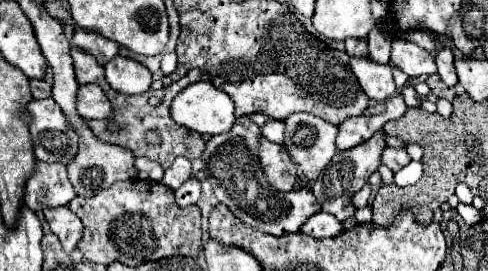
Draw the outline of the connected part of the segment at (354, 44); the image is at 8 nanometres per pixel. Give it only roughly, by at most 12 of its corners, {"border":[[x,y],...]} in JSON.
{"border":[[348,39],[350,57],[368,57],[366,39]]}

